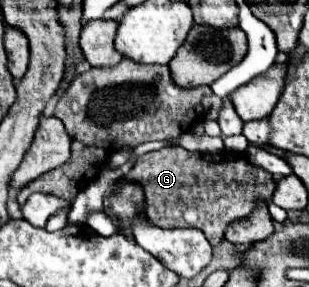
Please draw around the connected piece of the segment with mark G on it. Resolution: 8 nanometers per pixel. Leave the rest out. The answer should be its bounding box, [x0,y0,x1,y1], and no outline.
[123,147,275,247]

